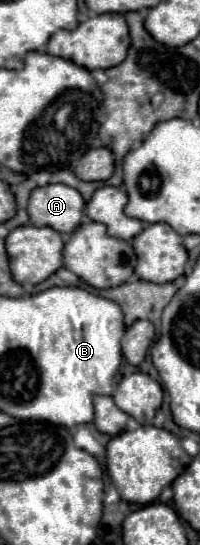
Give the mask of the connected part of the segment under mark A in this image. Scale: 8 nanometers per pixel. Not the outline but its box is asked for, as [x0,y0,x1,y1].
[28,185,84,233]

